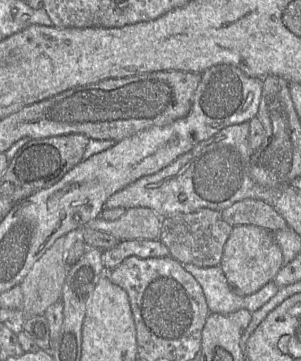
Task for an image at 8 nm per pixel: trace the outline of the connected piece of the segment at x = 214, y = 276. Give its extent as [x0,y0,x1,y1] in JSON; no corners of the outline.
[182,264,279,315]

